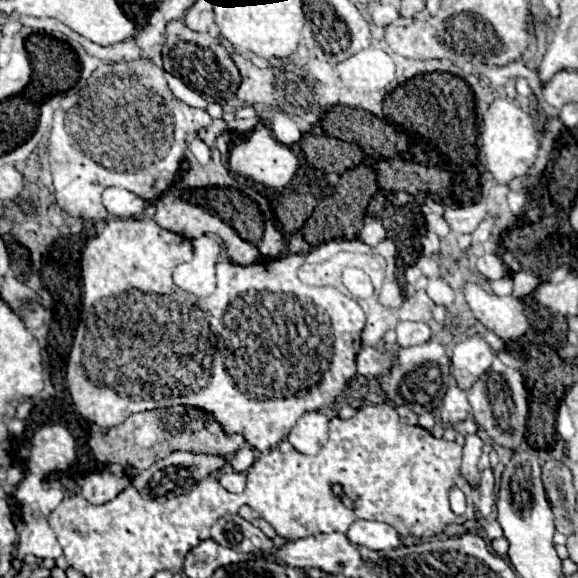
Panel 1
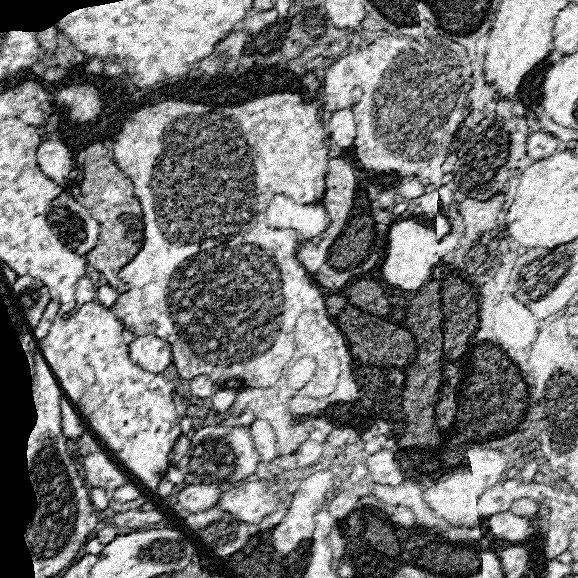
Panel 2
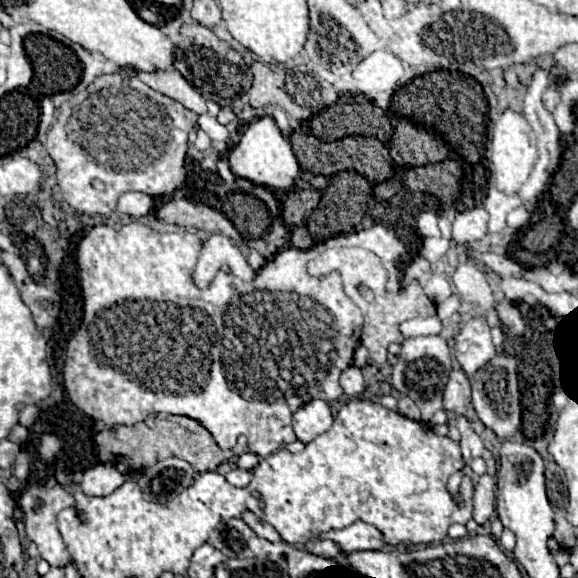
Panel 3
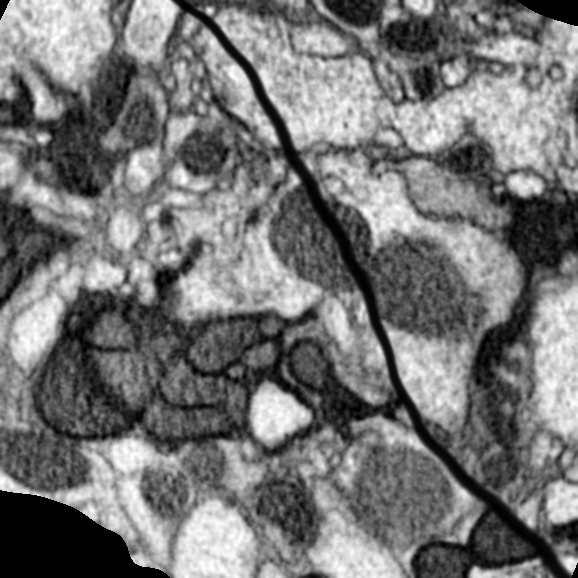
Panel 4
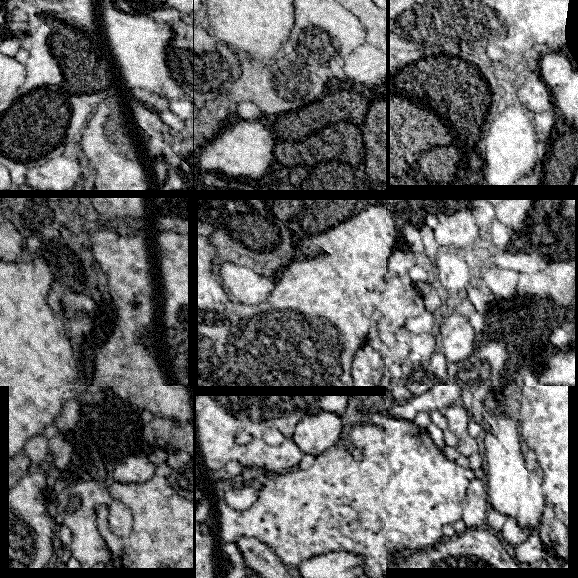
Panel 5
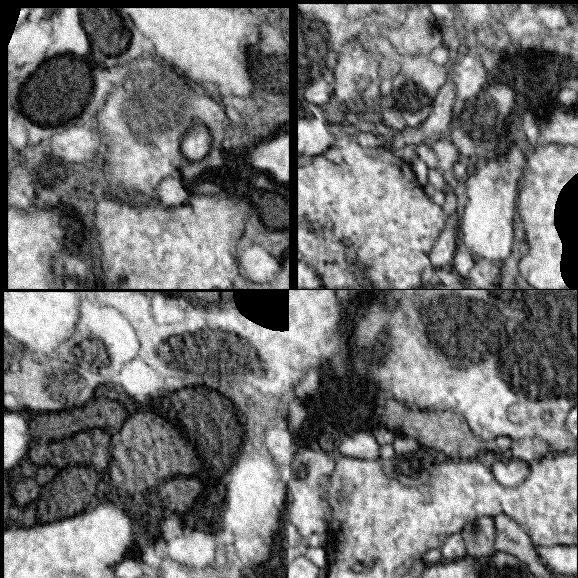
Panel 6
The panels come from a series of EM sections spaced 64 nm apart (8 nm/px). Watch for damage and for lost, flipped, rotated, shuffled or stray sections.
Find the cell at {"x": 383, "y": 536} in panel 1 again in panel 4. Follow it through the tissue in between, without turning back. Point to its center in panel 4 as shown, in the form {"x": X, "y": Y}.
{"x": 320, "y": 39}

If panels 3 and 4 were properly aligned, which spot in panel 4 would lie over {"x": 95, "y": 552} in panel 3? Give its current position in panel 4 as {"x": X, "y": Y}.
{"x": 557, "y": 117}

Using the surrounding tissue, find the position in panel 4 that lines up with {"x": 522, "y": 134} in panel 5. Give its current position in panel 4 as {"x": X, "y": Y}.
{"x": 17, "y": 330}

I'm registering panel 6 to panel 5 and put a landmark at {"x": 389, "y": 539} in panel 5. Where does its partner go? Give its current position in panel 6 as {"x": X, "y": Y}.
{"x": 368, "y": 277}

